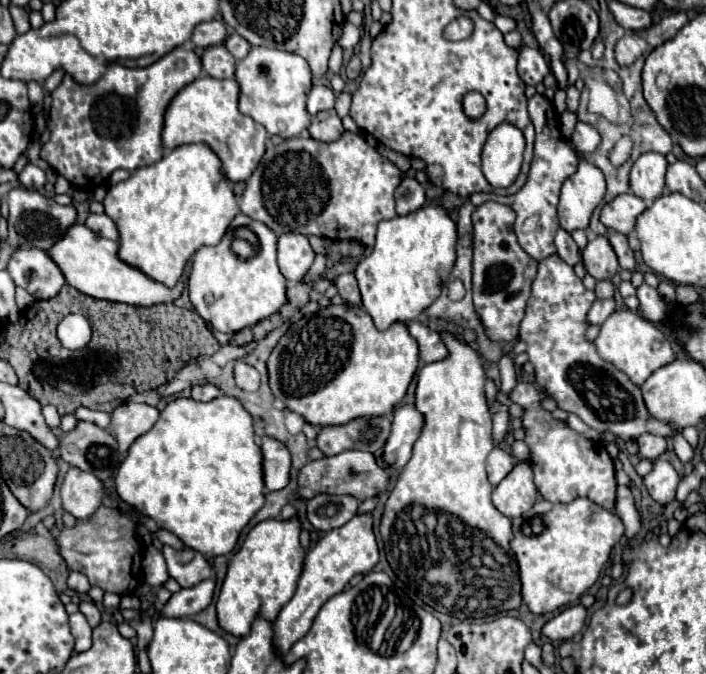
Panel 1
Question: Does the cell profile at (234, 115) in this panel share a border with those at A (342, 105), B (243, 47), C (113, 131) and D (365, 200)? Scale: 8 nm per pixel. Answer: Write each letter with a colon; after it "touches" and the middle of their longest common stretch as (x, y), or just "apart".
A: apart
B: apart
C: touches (167, 108)
D: touches (258, 163)

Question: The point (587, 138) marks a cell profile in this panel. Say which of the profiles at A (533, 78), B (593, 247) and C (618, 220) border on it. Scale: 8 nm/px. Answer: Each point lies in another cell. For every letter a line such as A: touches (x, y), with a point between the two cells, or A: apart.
A: apart
B: apart
C: apart

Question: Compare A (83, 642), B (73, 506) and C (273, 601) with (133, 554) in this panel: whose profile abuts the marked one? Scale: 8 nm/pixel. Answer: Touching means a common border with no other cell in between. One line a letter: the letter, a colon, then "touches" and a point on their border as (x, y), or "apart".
A: apart
B: touches (90, 515)
C: apart

